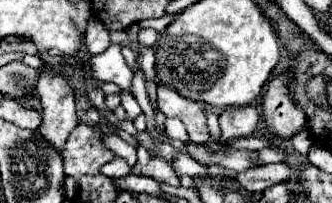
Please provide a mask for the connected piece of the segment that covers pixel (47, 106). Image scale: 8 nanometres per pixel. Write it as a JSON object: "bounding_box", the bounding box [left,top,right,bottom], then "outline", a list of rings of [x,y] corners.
{"bounding_box":[37,71,79,153],"outline":[[[45,71],[37,83],[37,95],[43,109],[43,121],[37,131],[47,137],[47,143],[51,143],[55,151],[63,153],[69,133],[79,123],[73,103],[73,87],[63,75]]]}

